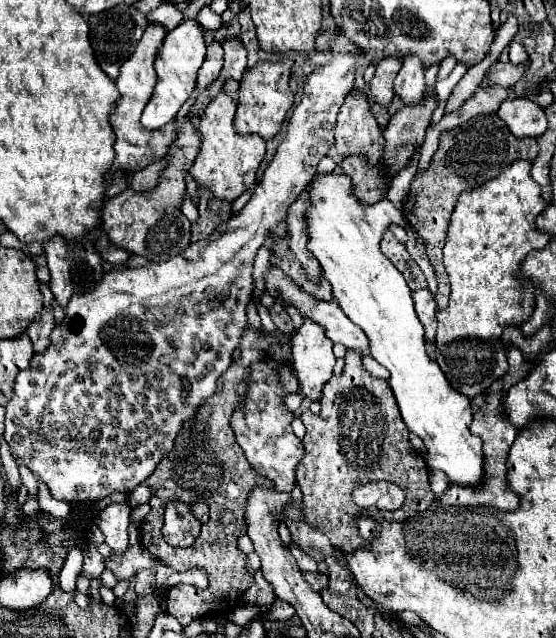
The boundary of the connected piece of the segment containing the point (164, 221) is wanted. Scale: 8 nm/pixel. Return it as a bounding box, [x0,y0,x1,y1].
[102,119,198,263]

